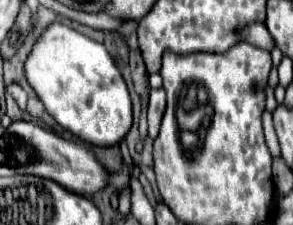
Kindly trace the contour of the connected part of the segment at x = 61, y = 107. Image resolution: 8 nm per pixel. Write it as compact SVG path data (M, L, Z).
M50 23L36 39L24 73L46 111L64 129L94 145L114 145L126 137L132 125L130 93L114 59L98 41L68 25Z

